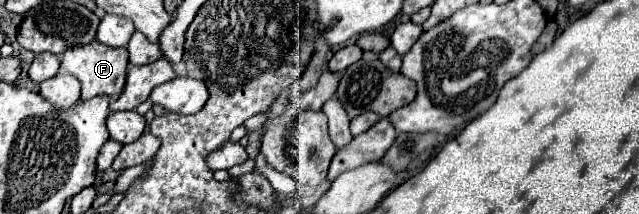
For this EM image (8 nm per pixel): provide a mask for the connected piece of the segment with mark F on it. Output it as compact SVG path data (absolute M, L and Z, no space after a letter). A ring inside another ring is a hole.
M97 40L81 48L71 48L69 52L63 52L61 60L61 68L81 82L81 100L91 100L95 96L109 96L111 100L117 100L125 88L127 64L127 48L109 48Z

